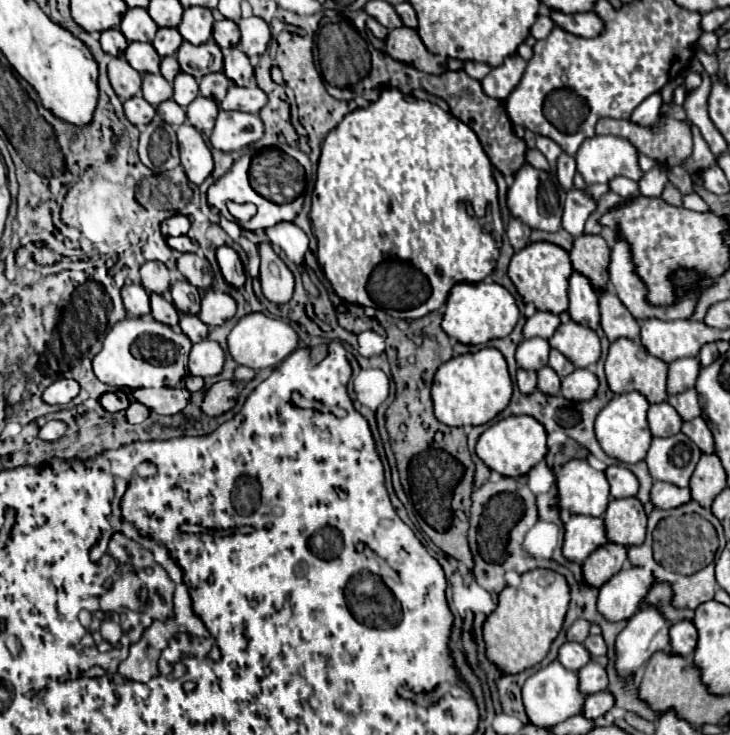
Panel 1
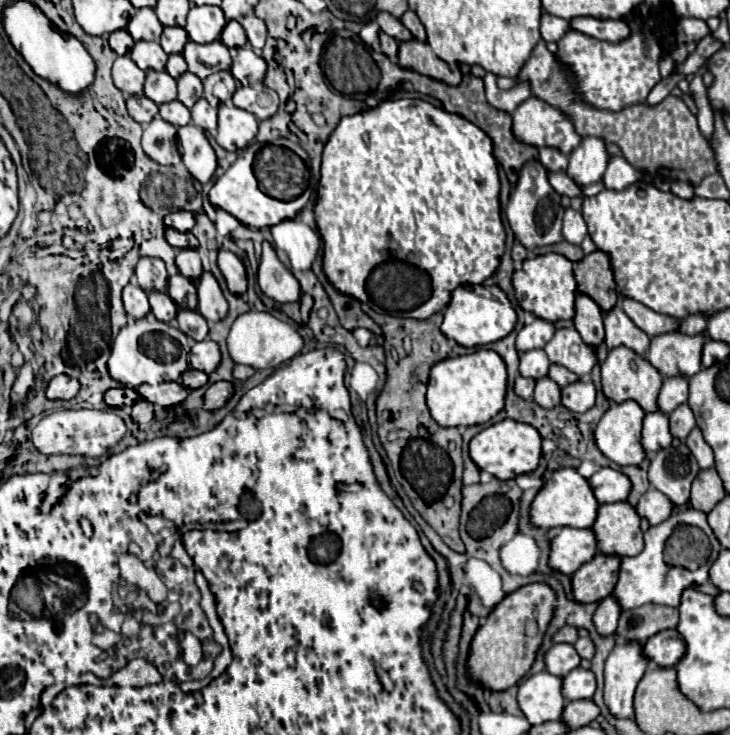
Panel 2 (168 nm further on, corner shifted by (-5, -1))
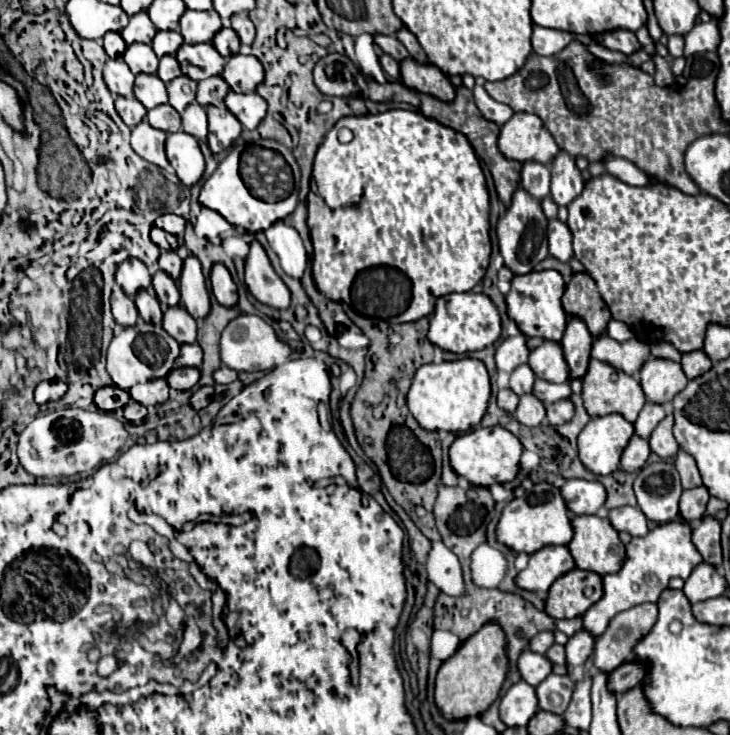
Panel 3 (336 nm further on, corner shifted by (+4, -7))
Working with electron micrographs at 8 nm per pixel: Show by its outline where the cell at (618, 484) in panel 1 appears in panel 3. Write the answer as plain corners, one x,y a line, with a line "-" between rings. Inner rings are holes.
569,480
561,488
561,494
565,494
569,510
577,516
597,514
607,500
607,490
599,480

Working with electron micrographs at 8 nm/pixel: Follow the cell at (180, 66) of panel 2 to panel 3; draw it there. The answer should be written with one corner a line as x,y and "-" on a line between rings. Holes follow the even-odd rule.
165,56
159,60
159,70
157,70
157,76
163,80
163,82
169,82
177,76
181,76
181,70
179,70
179,62
175,56

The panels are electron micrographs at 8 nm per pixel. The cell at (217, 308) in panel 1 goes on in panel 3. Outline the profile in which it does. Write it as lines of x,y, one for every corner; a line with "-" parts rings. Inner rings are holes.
195,256
185,258
185,266
181,272
181,280
179,280
179,290
181,290
183,308
195,320
201,320
209,314
209,308
211,308
209,292
207,292
207,284
201,272
201,264

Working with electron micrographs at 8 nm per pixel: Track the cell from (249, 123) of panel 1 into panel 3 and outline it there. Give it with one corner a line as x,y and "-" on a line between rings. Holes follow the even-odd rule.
221,104
221,106
209,106
207,108
208,136
207,143
211,152
221,154
229,150
235,140
241,136
241,122

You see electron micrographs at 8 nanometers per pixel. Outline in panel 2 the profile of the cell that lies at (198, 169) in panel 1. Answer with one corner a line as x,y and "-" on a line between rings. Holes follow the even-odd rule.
194,124
178,128
178,152
182,156
184,166
200,184
206,184
214,176
216,154
202,128

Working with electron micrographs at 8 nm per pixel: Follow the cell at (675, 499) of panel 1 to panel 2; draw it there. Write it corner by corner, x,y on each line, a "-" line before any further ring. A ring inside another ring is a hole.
648,488
648,492
636,504
638,516
646,518
650,522
650,526
666,520
672,514
672,508
674,508
672,502
662,492
658,492
656,488

